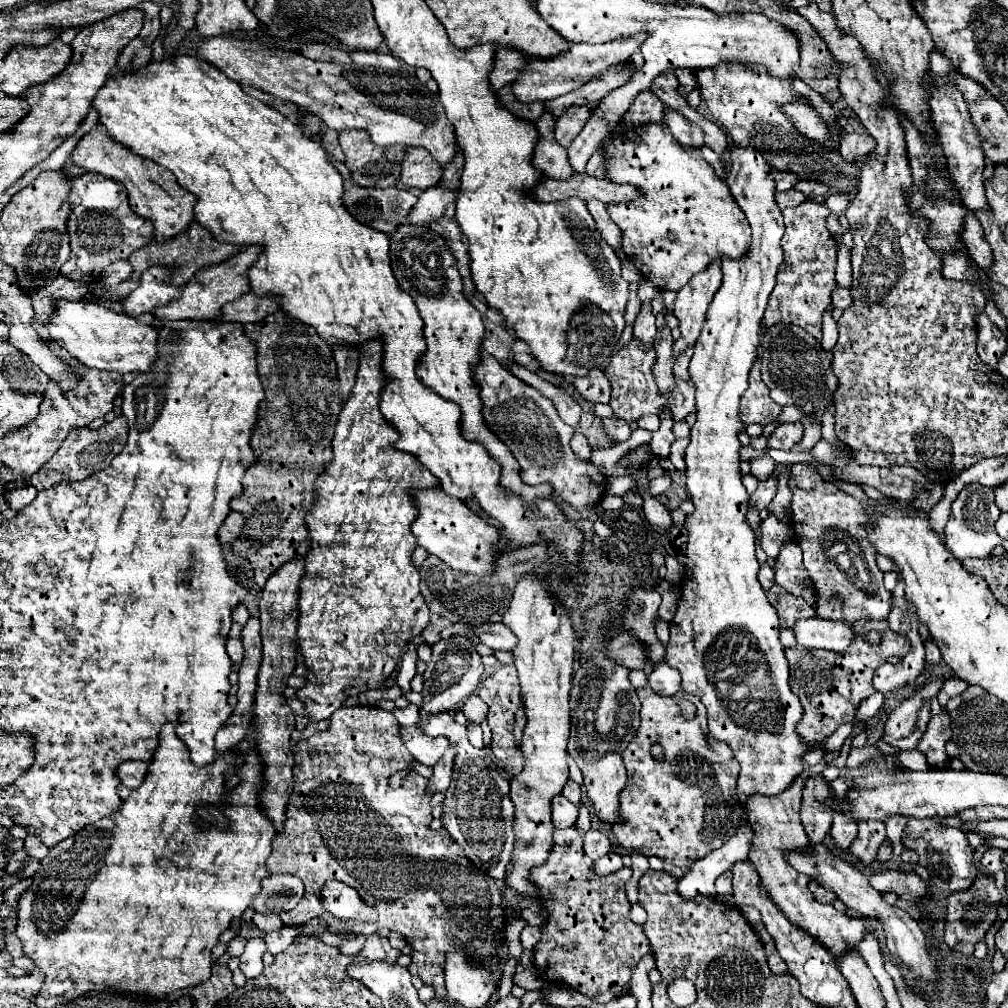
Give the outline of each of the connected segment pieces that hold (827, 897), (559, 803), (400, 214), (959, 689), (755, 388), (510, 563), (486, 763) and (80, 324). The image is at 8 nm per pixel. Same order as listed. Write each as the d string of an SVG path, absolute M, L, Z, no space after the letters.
M810 883L810 889L812 889L814 897L816 897L820 903L832 903L832 901L836 899L834 893L828 893L828 891L826 891L822 885L818 885L818 883Z
M556 795L550 801L550 807L552 807L552 823L556 829L566 829L576 823L578 807L572 805L568 799L564 799L562 795Z
M330 157L330 159L332 159L332 163L338 167L338 171L340 171L342 177L344 177L344 193L346 193L346 195L344 195L344 205L346 205L346 209L348 209L360 223L364 223L364 225L368 225L368 227L372 227L372 229L376 229L376 231L382 231L382 233L388 233L388 235L390 235L390 231L396 231L398 225L406 221L408 211L410 211L412 205L416 203L416 195L414 195L414 193L410 193L410 191L406 191L406 189L400 189L400 187L364 189L364 187L356 185L356 183L352 181L350 171L348 171L346 165L338 163L334 157Z
M950 677L950 679L944 683L944 687L940 689L940 693L938 693L938 703L944 707L944 705L948 703L948 699L960 695L960 693L963 693L966 689L968 689L968 683L960 681L958 677Z
M758 359L750 373L750 387L744 393L744 397L740 399L740 415L744 417L746 425L748 423L768 425L768 423L776 421L780 411L782 411L782 407L776 405L768 397L768 387L760 379L760 359Z
M541 542L527 548L520 548L514 553L500 554L498 557L498 569L492 577L472 577L464 575L460 571L454 571L448 567L442 559L428 555L426 561L420 567L420 591L430 607L430 623L422 631L422 639L430 645L440 641L440 633L450 627L456 621L470 623L470 625L484 625L484 623L496 623L502 621L504 611L508 609L508 601L514 591L516 575L524 571L532 571L534 568L545 562L549 555L548 544Z
M430 713L426 717L420 717L418 725L426 735L432 735L432 737L446 735L450 743L458 745L452 783L444 799L444 813L442 813L444 827L448 829L450 837L458 841L458 845L464 849L464 855L468 855L468 859L474 865L478 865L496 881L504 879L510 863L510 855L514 849L512 823L514 823L514 811L516 811L510 799L508 781L500 777L496 765L484 751L478 751L470 745L466 727L458 725L448 713Z
M58 299L50 319L44 323L50 337L74 355L80 363L96 367L100 371L148 371L156 359L156 339L158 331L152 325L130 319L122 313L114 313L92 301L66 301Z

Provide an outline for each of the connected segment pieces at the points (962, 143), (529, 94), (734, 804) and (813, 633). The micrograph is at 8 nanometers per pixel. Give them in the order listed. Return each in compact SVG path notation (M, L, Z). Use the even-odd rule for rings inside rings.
M932 51L930 53L930 69L936 73L934 91L932 91L932 97L930 97L930 113L932 113L932 121L936 125L936 131L940 131L942 149L944 149L944 155L948 159L948 173L952 175L956 187L960 189L960 195L962 195L962 201L966 203L966 207L972 213L976 213L976 211L988 213L990 205L986 201L986 191L984 191L984 183L982 183L986 157L984 157L984 151L982 151L982 143L980 143L976 125L972 123L968 103L964 101L964 97L960 97L960 91L956 87L946 83L946 73L950 69L948 59L944 59L940 53Z
M636 33L636 37L626 37L624 41L610 41L604 45L570 45L568 51L548 57L548 59L532 59L524 73L514 83L514 95L524 101L550 101L558 95L566 95L586 83L590 83L598 73L622 65L630 59L634 51L640 49L640 41L644 41L644 33Z
M678 711L654 713L646 719L644 717L640 731L636 733L634 741L622 753L628 783L620 793L620 823L612 825L612 833L616 835L618 843L632 851L640 851L644 855L658 855L670 859L678 867L686 867L690 859L700 859L708 855L712 849L718 849L736 833L736 825L740 823L740 803L734 797L736 777L740 771L740 763L732 755L730 747L722 741L710 737L706 729L706 713L696 713L692 721L686 721ZM660 743L664 749L664 759L654 759L650 753L650 745Z
M806 619L794 625L796 641L806 649L830 649L830 651L846 651L854 643L854 629L848 623L826 621L826 619Z

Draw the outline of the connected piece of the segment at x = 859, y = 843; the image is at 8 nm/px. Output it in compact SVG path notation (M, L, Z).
M860 821L858 837L852 841L850 851L862 859L866 865L870 865L876 859L878 847L886 839L886 827L884 821Z

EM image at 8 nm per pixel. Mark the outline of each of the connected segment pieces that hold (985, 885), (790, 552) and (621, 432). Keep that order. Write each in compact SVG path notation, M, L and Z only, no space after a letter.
M978 871L970 889L950 893L944 903L946 903L946 943L948 943L948 947L954 951L960 951L964 955L972 955L974 945L980 939L984 939L990 925L998 919L1000 891L996 887L994 875L986 875L986 873Z
M792 539L784 541L780 555L776 557L776 563L774 563L774 571L776 571L776 583L780 587L784 587L792 595L804 597L810 605L814 605L816 601L814 585L808 579L808 573L802 565L802 549L796 541Z
M616 415L606 417L606 419L602 421L602 425L604 425L604 429L608 431L608 435L610 435L612 439L616 439L616 441L626 441L626 439L630 437L630 425L628 425L624 419L616 417Z

